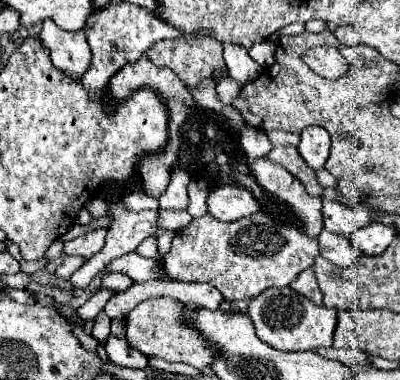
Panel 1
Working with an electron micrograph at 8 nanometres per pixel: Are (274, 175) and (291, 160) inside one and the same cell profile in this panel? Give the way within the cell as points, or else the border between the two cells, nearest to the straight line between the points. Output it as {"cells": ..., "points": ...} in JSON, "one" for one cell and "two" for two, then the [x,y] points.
{"cells":"two","points":[[266,156],[266,160],[286,169],[304,186]]}

